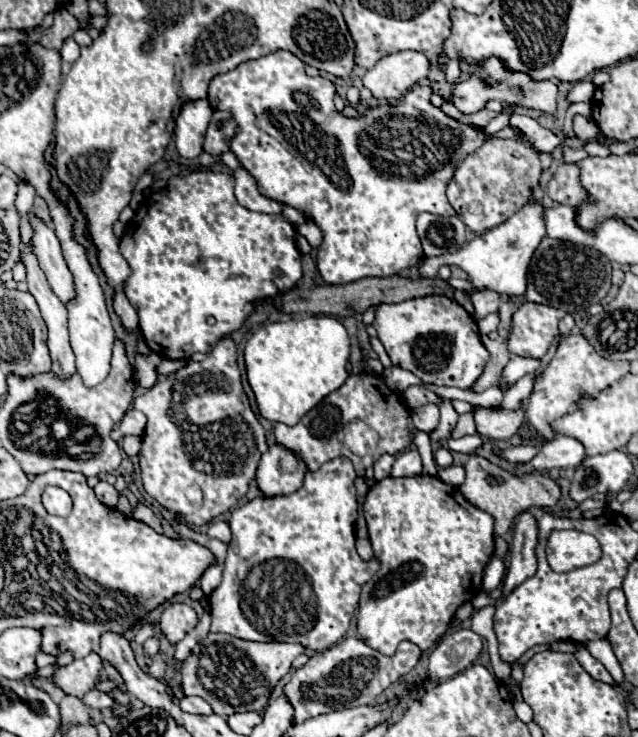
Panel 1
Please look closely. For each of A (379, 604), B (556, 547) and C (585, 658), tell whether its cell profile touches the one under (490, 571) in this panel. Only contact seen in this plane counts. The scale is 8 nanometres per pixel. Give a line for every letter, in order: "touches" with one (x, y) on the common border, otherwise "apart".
A: touches (483, 571)
B: apart
C: apart

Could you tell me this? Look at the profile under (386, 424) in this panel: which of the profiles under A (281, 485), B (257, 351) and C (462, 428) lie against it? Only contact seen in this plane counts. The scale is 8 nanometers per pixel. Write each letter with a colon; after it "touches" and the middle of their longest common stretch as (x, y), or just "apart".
A: touches (296, 453)
B: touches (313, 407)
C: apart

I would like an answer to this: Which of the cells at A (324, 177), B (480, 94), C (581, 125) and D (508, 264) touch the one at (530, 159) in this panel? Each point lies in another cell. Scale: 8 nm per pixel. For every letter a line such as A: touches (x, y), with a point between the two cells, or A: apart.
A: touches (469, 154)
B: apart
C: apart
D: touches (507, 219)

